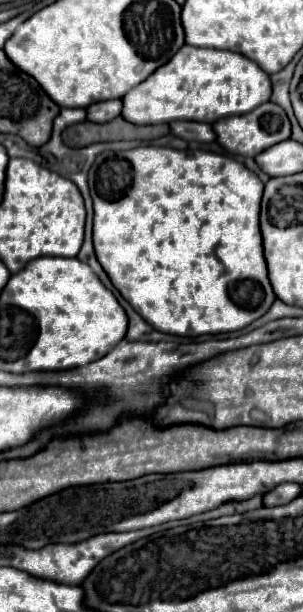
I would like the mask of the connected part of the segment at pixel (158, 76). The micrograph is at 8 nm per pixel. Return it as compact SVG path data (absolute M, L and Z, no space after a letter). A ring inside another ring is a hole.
M182 46L176 56L160 70L156 70L150 78L146 78L142 84L134 86L124 98L122 98L122 118L132 124L168 124L174 120L194 120L194 122L206 122L212 124L218 118L234 116L234 114L246 114L248 110L254 110L256 106L270 100L272 84L270 76L252 60L238 52L230 50L214 50L214 48L192 48Z

